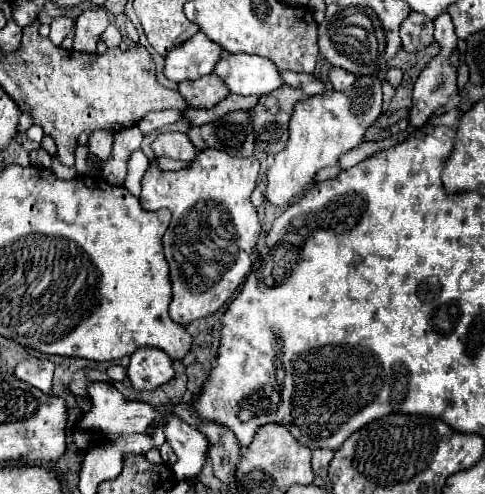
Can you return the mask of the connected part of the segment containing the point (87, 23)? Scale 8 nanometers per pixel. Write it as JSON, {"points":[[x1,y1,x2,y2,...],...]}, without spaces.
{"points":[[85,10,75,21,75,36,72,50,77,52,95,52,99,36,109,26,105,10]]}

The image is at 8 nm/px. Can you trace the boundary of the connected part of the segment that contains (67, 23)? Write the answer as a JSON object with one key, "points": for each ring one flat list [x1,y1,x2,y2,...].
{"points":[[67,16,55,18,55,20,51,22,51,34,49,34,51,42,57,44,57,46,61,46,61,42,63,42,63,38,69,34,71,26,73,26,73,20,71,20,71,18,67,18]]}

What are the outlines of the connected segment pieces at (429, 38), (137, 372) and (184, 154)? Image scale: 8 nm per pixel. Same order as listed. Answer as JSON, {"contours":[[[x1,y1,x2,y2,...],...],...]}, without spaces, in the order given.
{"contours":[[[411,12,401,24,401,40,403,50,407,52,417,52,429,46,433,42,433,20,419,12]],[[143,346,131,354,127,374,135,390,153,390,175,376,171,358,163,350,151,346]],[[181,132,159,134,151,148,153,148,155,156,159,156,159,158,167,156,167,158,181,160,181,162,191,162,197,156,197,148,191,144,187,134,181,134]]]}

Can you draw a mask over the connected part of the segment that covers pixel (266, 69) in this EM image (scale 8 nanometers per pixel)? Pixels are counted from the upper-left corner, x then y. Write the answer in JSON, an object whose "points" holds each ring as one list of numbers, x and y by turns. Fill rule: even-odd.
{"points":[[223,54,215,64,215,74,227,84,229,94,239,96,263,96,283,84,271,60,251,54]]}

